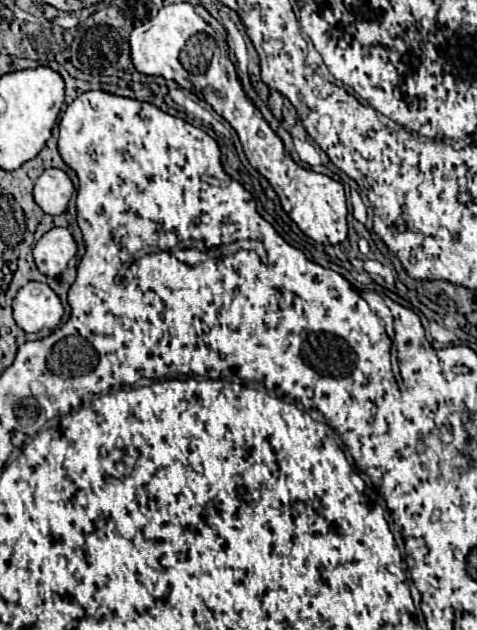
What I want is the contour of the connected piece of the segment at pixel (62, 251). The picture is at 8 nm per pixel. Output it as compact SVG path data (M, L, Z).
M54 227L36 243L34 261L44 275L56 277L66 269L76 251L78 247L72 233L64 227Z

